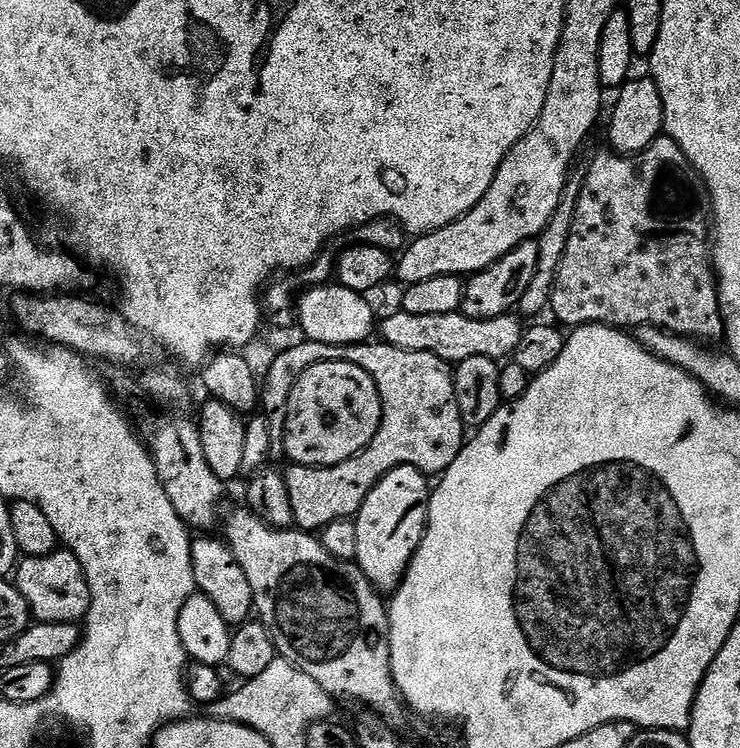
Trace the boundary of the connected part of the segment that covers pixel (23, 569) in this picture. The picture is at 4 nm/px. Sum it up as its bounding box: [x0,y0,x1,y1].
[14,550,92,624]

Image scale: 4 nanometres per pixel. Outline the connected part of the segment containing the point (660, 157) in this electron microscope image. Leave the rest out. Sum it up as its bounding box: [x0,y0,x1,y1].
[550,134,724,342]

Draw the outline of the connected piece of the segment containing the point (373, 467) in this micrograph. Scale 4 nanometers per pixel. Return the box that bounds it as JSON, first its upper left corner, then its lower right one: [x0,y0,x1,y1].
[262,340,466,534]

